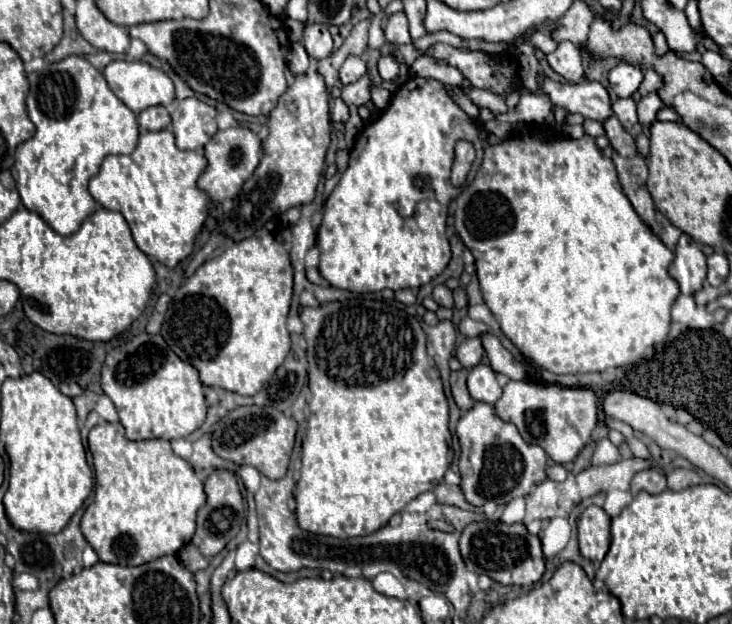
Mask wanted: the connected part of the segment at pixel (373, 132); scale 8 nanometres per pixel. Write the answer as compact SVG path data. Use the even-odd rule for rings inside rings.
M412 75L394 93L388 109L370 123L356 139L350 151L348 169L324 203L324 217L318 227L320 275L338 289L368 293L382 289L418 289L444 271L451 259L447 228L446 202L456 198L460 188L450 183L456 141L480 141L480 133L468 113L446 93L444 83L432 77Z

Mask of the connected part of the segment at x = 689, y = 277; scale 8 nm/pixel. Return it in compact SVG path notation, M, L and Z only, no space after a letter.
M682 233L676 245L676 259L670 265L670 275L678 281L682 293L696 293L706 279L706 255L700 251L696 241Z

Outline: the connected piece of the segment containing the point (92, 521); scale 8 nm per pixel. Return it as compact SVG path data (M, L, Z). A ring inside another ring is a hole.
M102 423L90 431L88 447L94 459L96 491L94 501L84 511L80 529L86 541L98 553L100 561L130 567L148 563L152 559L158 559L160 555L172 555L182 545L190 543L196 529L196 513L206 503L206 493L204 483L198 479L192 465L172 451L170 441L130 441L124 435L122 423Z

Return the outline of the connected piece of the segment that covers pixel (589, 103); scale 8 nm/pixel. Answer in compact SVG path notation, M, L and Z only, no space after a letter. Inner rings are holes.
M546 77L542 81L542 93L546 93L556 107L562 107L570 113L580 113L584 119L604 121L608 115L612 115L608 91L598 81L568 85Z

